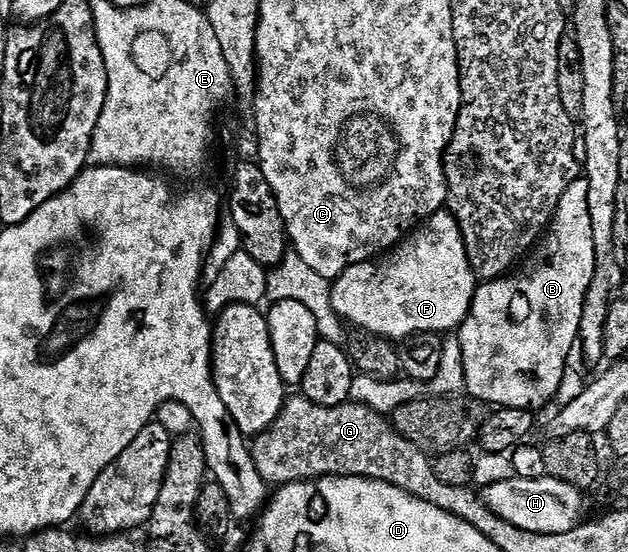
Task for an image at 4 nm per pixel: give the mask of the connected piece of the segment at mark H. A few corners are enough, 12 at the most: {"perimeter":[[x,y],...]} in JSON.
{"perimeter":[[510,478],[481,497],[525,532],[567,534],[584,495],[556,478]]}

